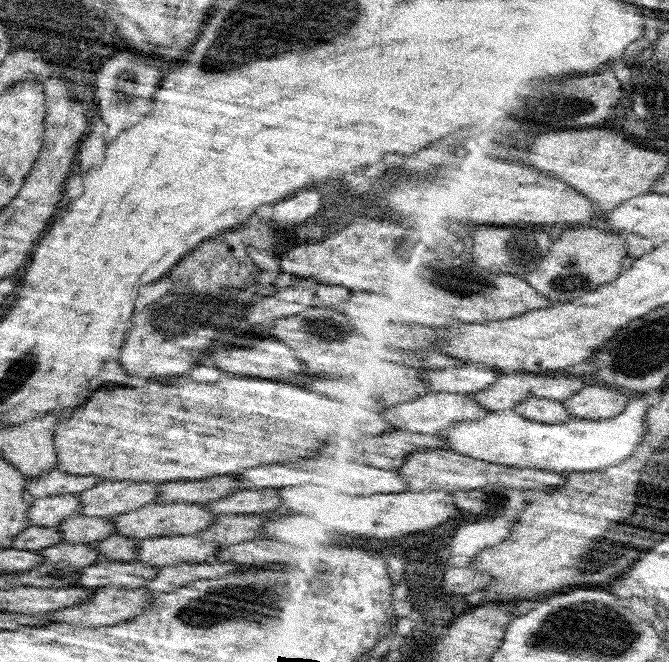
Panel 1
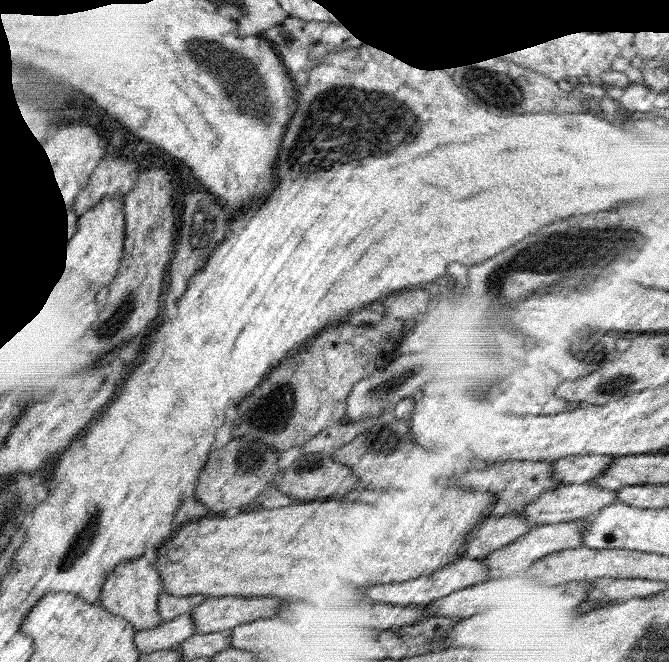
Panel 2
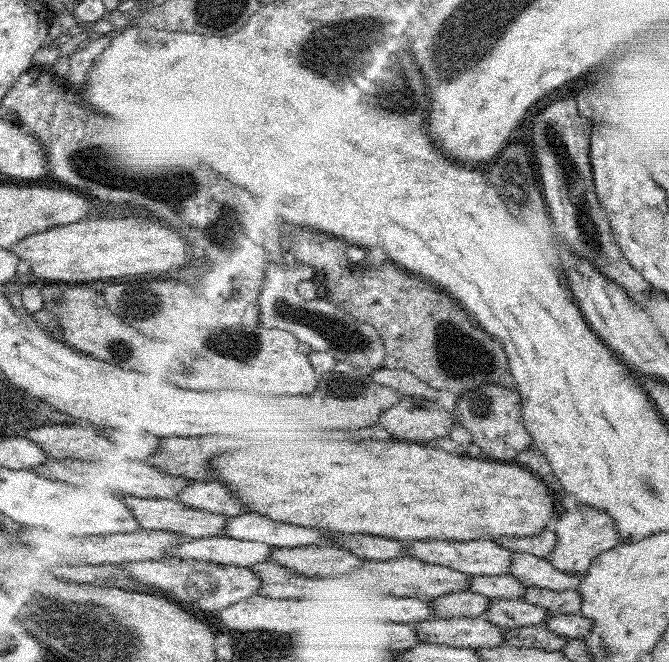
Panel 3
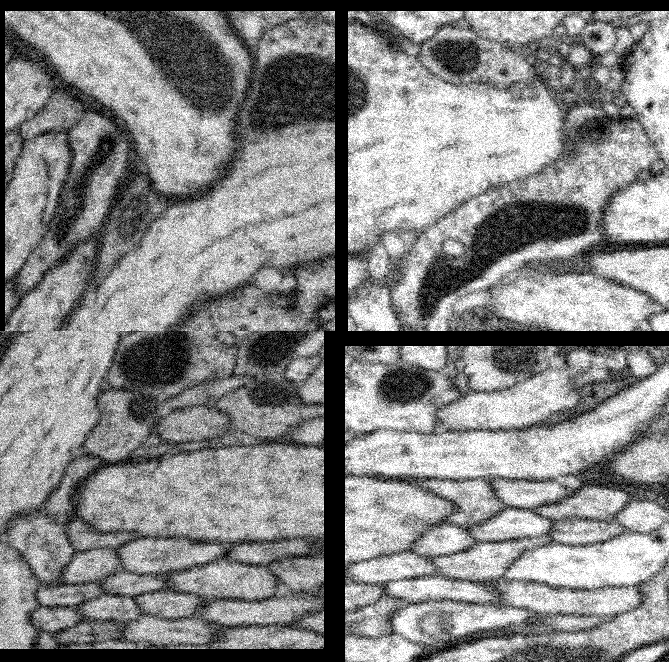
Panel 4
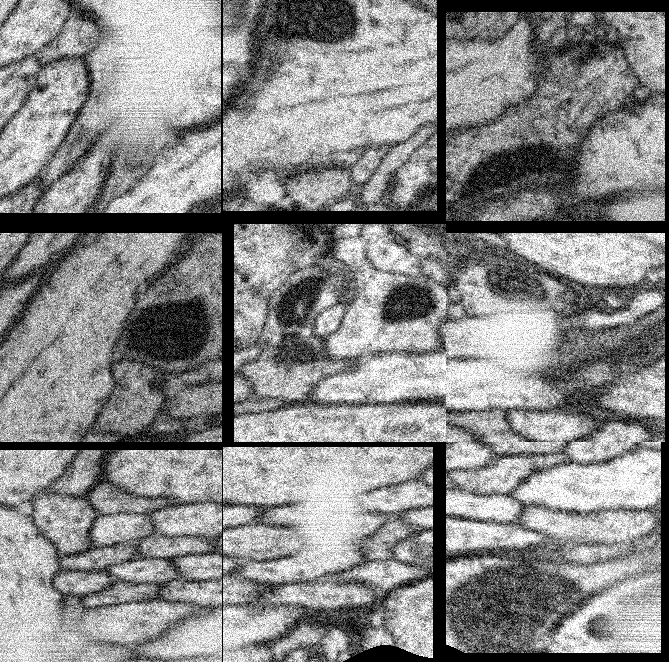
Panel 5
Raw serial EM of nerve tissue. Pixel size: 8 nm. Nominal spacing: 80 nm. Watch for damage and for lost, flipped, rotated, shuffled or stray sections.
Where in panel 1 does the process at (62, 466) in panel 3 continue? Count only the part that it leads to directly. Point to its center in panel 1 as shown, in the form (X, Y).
(542, 411)

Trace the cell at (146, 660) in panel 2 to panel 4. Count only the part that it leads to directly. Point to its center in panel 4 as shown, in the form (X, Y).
(73, 595)

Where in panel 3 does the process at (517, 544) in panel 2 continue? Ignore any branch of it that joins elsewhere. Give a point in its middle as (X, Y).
(165, 515)

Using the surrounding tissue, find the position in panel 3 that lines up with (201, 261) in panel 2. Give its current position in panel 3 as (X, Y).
(516, 199)

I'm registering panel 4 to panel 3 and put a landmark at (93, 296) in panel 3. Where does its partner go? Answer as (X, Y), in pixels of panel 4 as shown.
(563, 352)

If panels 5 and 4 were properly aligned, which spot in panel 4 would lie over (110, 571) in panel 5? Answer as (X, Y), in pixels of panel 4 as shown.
(92, 610)

